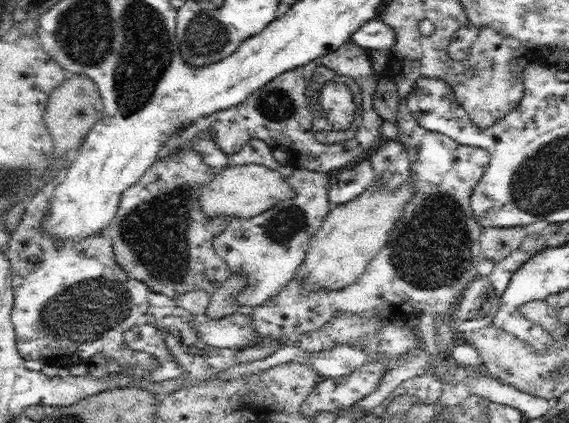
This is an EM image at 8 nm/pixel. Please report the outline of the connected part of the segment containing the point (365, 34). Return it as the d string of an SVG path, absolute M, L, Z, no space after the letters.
M377 18L364 22L348 41L367 50L375 48L390 53L390 48L396 44L396 33L390 25Z

